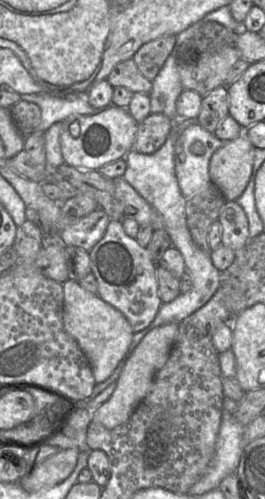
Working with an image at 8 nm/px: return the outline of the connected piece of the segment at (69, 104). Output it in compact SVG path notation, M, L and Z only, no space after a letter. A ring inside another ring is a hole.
M48 93L22 94L22 100L36 103L41 110L39 131L45 132L53 123L72 115L95 114L102 109L93 108L85 96L64 97Z

